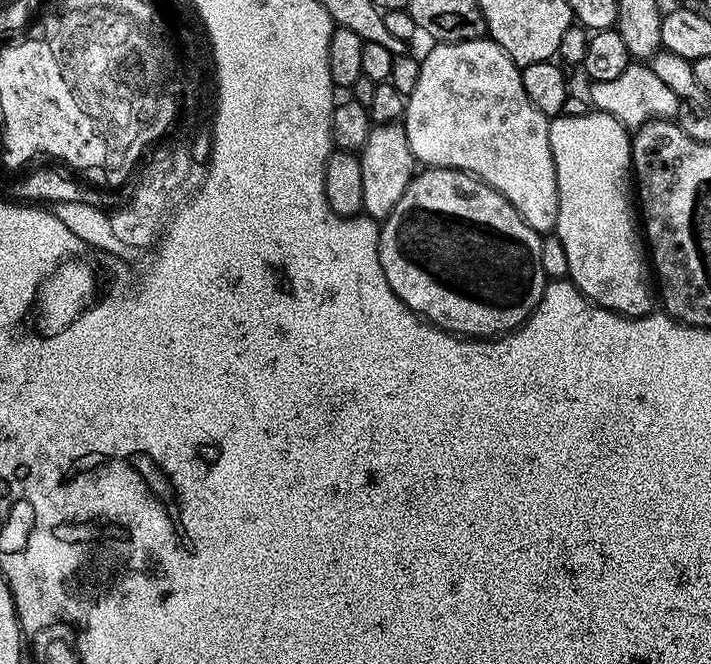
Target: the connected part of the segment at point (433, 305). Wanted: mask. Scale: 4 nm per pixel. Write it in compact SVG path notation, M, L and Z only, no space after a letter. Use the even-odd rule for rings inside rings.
M425 167L413 175L410 186L406 186L406 194L398 198L398 206L390 210L390 214L380 224L380 261L382 274L386 274L386 282L390 282L390 290L412 312L419 314L429 324L435 324L446 332L465 338L495 338L516 331L525 320L531 316L533 310L544 293L546 277L544 277L544 244L541 233L535 232L514 210L514 206L498 190L494 190L485 180L471 176L457 168Z

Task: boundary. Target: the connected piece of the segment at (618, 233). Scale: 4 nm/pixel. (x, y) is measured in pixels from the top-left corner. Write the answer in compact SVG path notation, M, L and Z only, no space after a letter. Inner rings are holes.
M589 110L578 117L559 115L549 123L550 150L558 182L558 222L554 236L564 247L567 279L592 303L620 316L646 316L654 308L654 272L634 203L632 141L629 129L605 112Z

